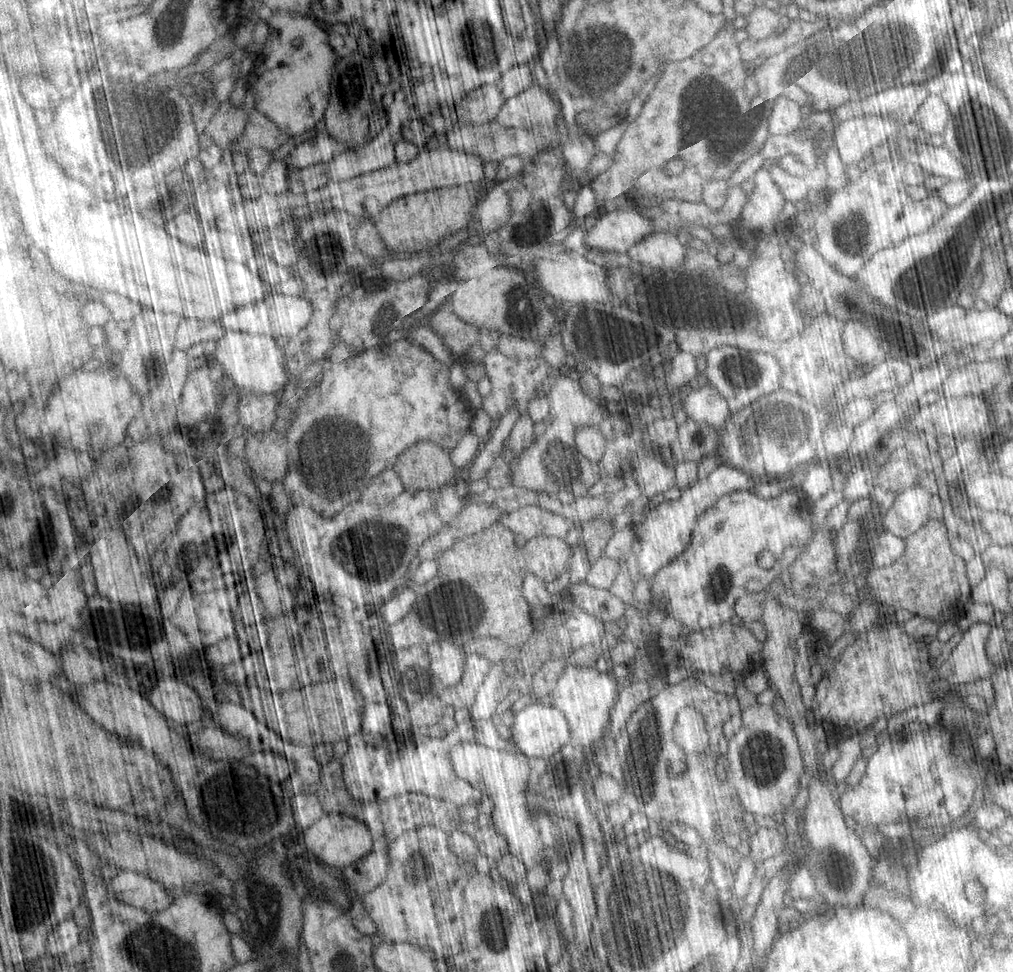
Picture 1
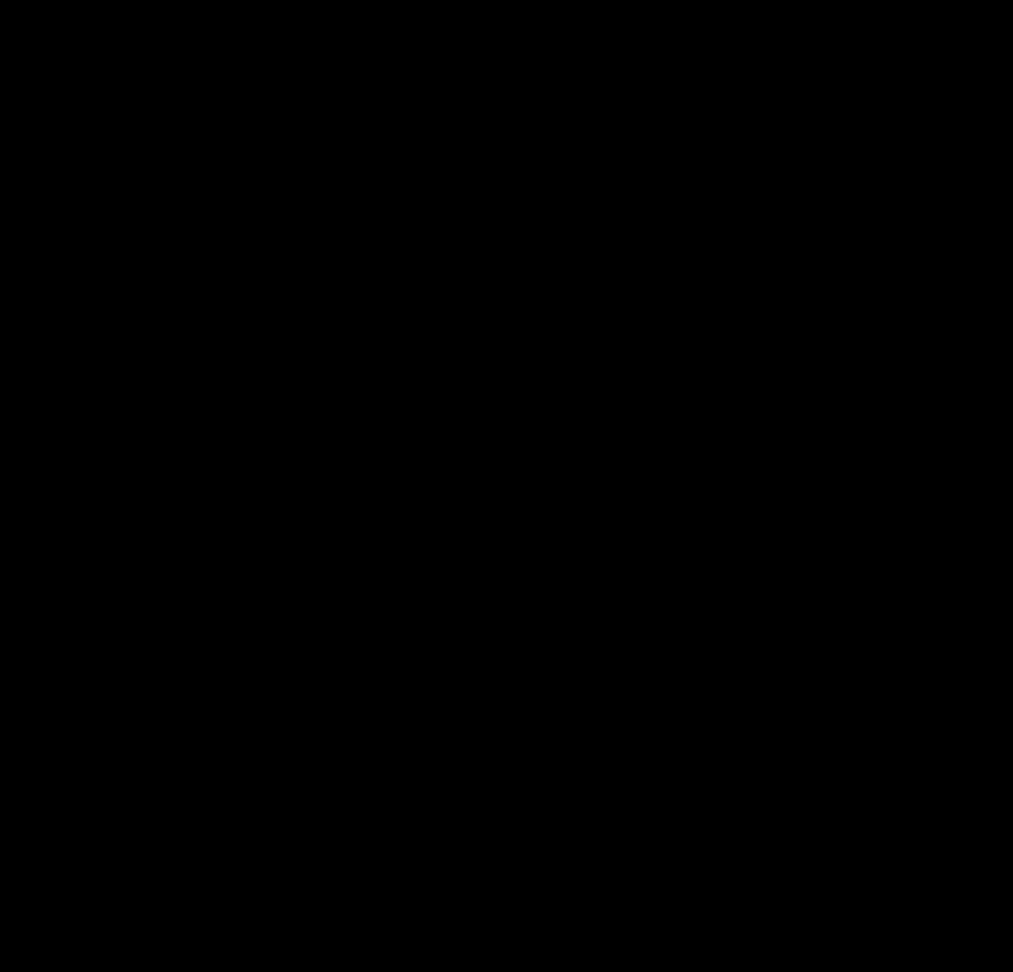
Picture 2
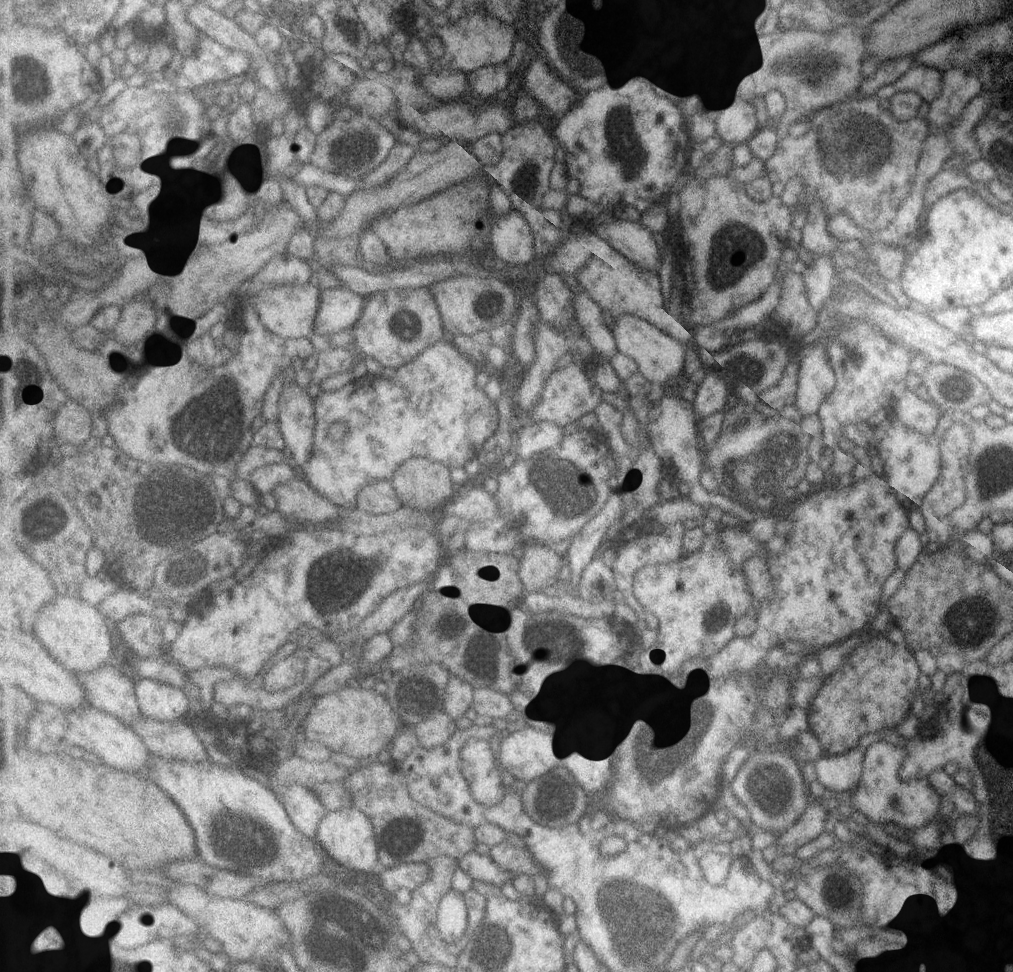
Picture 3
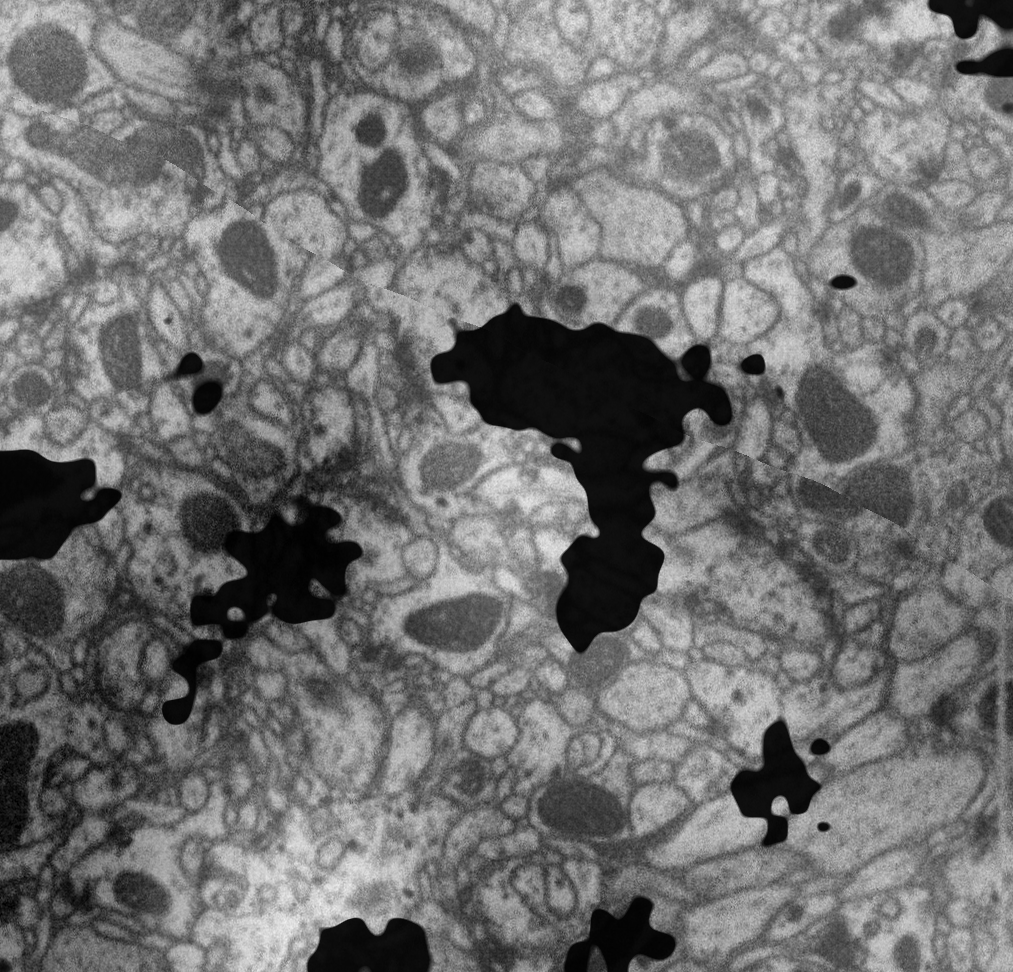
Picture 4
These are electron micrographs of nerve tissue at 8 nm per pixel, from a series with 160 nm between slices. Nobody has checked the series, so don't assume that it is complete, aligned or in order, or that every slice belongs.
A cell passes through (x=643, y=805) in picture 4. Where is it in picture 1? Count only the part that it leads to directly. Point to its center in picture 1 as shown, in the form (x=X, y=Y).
(x=340, y=841)

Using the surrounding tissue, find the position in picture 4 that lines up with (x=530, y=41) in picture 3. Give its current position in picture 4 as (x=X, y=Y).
(x=484, y=62)

